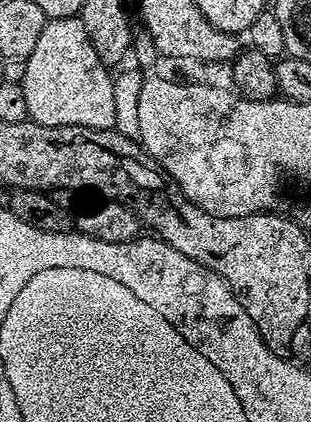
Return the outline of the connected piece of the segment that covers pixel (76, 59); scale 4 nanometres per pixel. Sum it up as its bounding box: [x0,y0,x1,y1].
[21,17,115,129]

